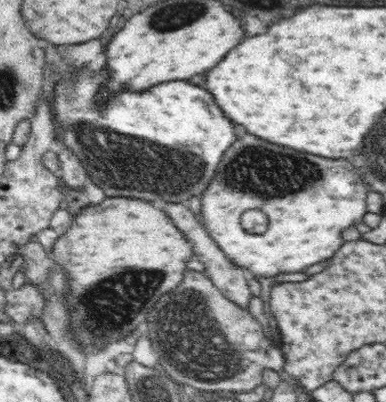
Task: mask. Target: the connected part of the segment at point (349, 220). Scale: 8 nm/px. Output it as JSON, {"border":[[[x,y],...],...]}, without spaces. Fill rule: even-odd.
{"border":[[[244,134],[242,138],[238,138],[238,142],[234,142],[234,146],[230,146],[230,150],[226,150],[226,158],[222,158],[222,166],[218,166],[218,174],[214,174],[214,178],[210,180],[210,186],[202,192],[202,210],[200,210],[200,214],[202,214],[202,226],[204,226],[205,231],[208,232],[210,238],[216,242],[216,244],[220,247],[220,250],[226,255],[226,258],[238,268],[242,268],[248,275],[254,276],[256,279],[259,278],[274,278],[274,276],[278,276],[278,274],[292,274],[292,272],[302,272],[306,270],[306,268],[310,268],[310,266],[314,266],[314,264],[318,264],[318,262],[322,262],[322,260],[326,260],[326,258],[330,258],[334,256],[335,252],[344,244],[341,232],[345,228],[350,228],[353,226],[354,222],[360,221],[362,215],[366,213],[366,194],[368,193],[366,187],[363,182],[358,182],[358,194],[354,194],[354,196],[350,196],[350,198],[332,198],[332,194],[326,190],[326,188],[322,188],[322,180],[324,178],[320,178],[320,182],[314,178],[316,176],[316,172],[330,172],[332,168],[334,168],[334,164],[340,168],[346,168],[346,170],[350,170],[352,166],[350,166],[350,162],[346,162],[346,160],[326,160],[326,158],[318,158],[318,156],[314,156],[314,154],[306,154],[306,152],[298,152],[298,150],[290,150],[290,148],[282,148],[282,146],[274,146],[274,144],[266,144],[262,138],[254,138],[252,134]],[[248,210],[260,210],[260,212],[264,212],[266,216],[270,216],[268,218],[268,226],[266,230],[262,234],[252,234],[248,233],[244,227],[242,227],[242,214],[244,212],[248,212]]]}

